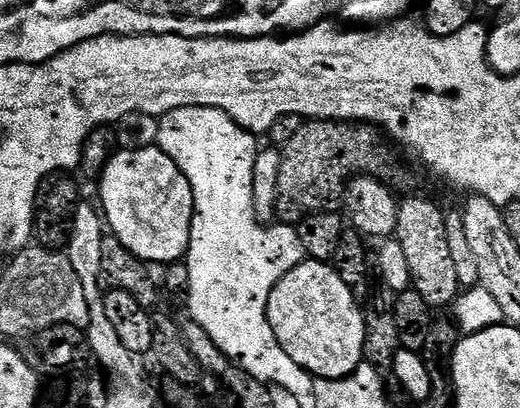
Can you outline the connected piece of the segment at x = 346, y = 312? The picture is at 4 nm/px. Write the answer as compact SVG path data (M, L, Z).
M306 260L300 262L275 288L269 297L269 323L275 332L275 340L314 379L328 380L345 378L356 372L363 365L365 316L363 306L357 303L358 295L347 284L343 284L343 276L329 262Z

